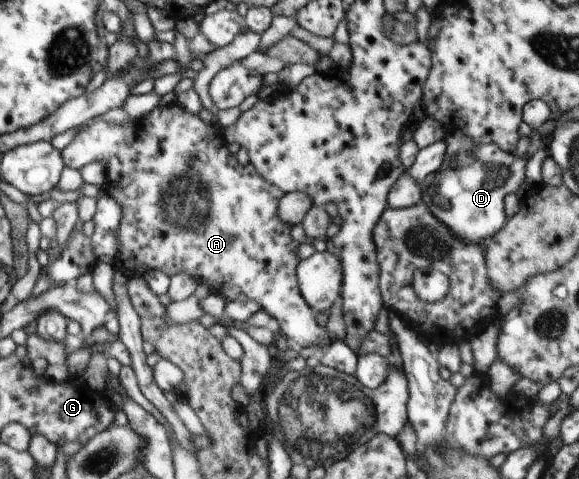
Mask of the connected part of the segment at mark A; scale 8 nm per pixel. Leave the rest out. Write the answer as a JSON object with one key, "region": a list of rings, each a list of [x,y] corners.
{"region":[[[173,102],[170,105],[157,105],[151,112],[148,112],[140,119],[129,119],[125,124],[116,124],[112,122],[93,122],[86,125],[75,134],[73,140],[62,150],[62,155],[67,167],[81,170],[86,164],[100,162],[107,169],[108,182],[104,191],[113,197],[123,209],[123,220],[119,229],[119,254],[116,258],[114,269],[123,273],[125,280],[134,276],[143,276],[148,270],[161,271],[165,276],[172,277],[177,273],[188,274],[195,282],[202,283],[212,288],[214,294],[220,295],[225,301],[243,302],[253,301],[257,306],[263,309],[271,319],[278,323],[282,334],[287,336],[287,340],[295,348],[314,347],[317,343],[322,348],[327,348],[326,330],[315,322],[313,312],[323,312],[329,309],[329,306],[337,300],[339,296],[339,284],[342,284],[341,269],[335,256],[327,254],[327,251],[316,250],[308,258],[297,259],[298,242],[291,239],[290,224],[287,224],[278,215],[278,204],[284,192],[272,185],[265,179],[262,179],[251,163],[245,165],[239,164],[234,155],[227,151],[226,139],[222,136],[222,128],[217,123],[209,123],[201,120],[198,114],[190,113],[187,109],[180,107]]]}

